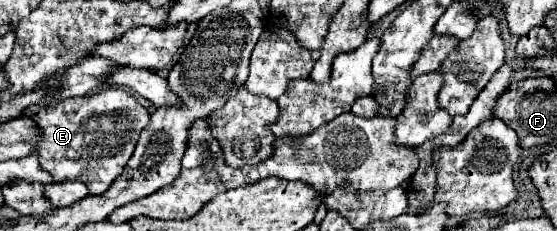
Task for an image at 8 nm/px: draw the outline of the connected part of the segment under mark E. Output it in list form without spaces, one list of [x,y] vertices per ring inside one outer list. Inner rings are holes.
[[[106,88],[90,96],[54,100],[54,104],[32,118],[42,136],[36,146],[40,166],[50,172],[56,182],[80,180],[88,186],[90,194],[102,194],[130,160],[142,128],[150,122],[150,112],[126,90]]]

